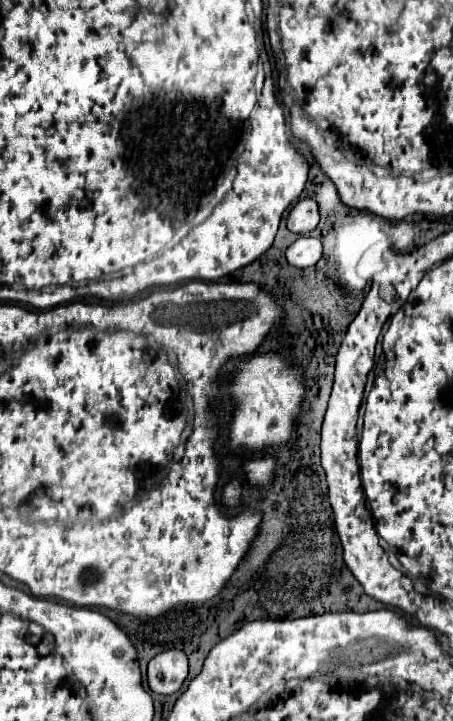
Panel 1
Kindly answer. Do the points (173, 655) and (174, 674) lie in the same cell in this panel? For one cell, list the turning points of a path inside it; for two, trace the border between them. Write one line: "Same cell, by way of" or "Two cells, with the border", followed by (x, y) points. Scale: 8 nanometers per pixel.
Same cell, by way of (168, 666)

